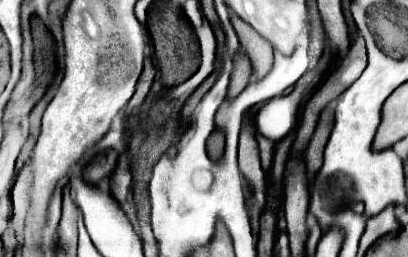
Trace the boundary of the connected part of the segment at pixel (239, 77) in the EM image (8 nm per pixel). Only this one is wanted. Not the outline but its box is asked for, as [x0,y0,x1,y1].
[229,55,251,99]

